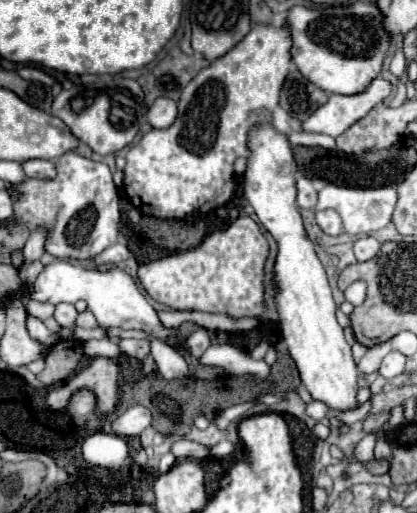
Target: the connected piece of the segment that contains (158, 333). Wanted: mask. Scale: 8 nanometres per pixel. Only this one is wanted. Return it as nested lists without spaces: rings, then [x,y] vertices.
[[[54,261],[44,267],[44,271],[38,275],[30,289],[32,299],[36,301],[48,301],[52,305],[56,303],[76,303],[78,299],[84,299],[98,319],[102,327],[120,327],[120,329],[140,329],[150,333],[156,339],[166,339],[178,335],[172,329],[166,329],[160,321],[152,305],[146,301],[146,297],[140,293],[136,281],[132,275],[128,275],[124,269],[108,269],[108,271],[98,271],[98,269],[86,269],[78,263],[70,261]]]

